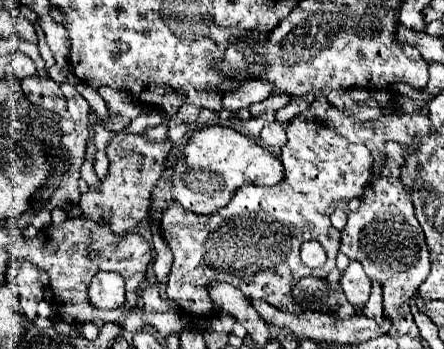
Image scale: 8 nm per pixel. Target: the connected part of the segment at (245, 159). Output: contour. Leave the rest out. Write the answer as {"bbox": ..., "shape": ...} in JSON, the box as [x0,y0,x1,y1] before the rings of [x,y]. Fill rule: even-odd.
{"bbox":[172,127,284,215],"shape":[[[204,127],[196,131],[188,145],[184,147],[182,157],[174,159],[172,175],[172,193],[174,199],[188,211],[198,215],[210,215],[228,205],[232,193],[242,185],[264,185],[272,187],[284,179],[282,163],[230,127]]]}

